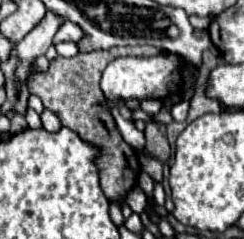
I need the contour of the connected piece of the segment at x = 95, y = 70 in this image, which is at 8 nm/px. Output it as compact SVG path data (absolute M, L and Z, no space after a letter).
M138 45L138 47L112 47L106 51L92 51L84 55L80 53L70 59L56 57L50 63L48 73L34 73L28 79L28 91L40 97L44 107L56 113L64 127L76 131L86 143L100 147L100 159L96 159L96 167L100 167L100 187L110 201L124 199L126 193L136 185L140 165L138 165L136 151L122 139L110 111L100 107L100 101L106 101L106 97L100 91L100 75L104 67L116 57L124 57L124 55L152 57L158 53L160 51L152 45Z

